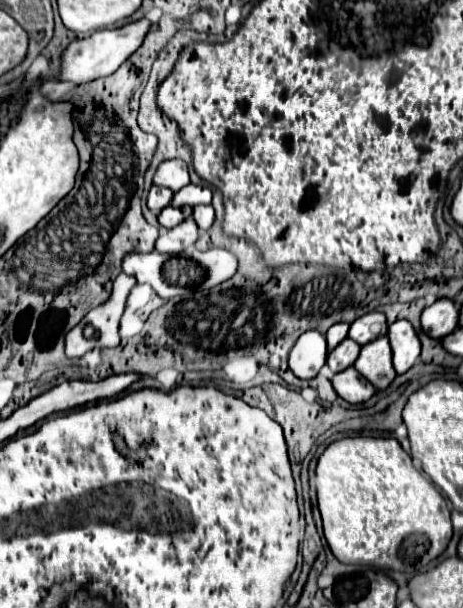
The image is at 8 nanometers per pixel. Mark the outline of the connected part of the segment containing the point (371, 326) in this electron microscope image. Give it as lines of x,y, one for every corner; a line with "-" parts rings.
368,312
366,316
360,316
358,320
354,320
350,324
348,338
358,342
360,346
364,346
364,344
376,340
380,334
386,334
386,332
388,332
386,316
382,312

